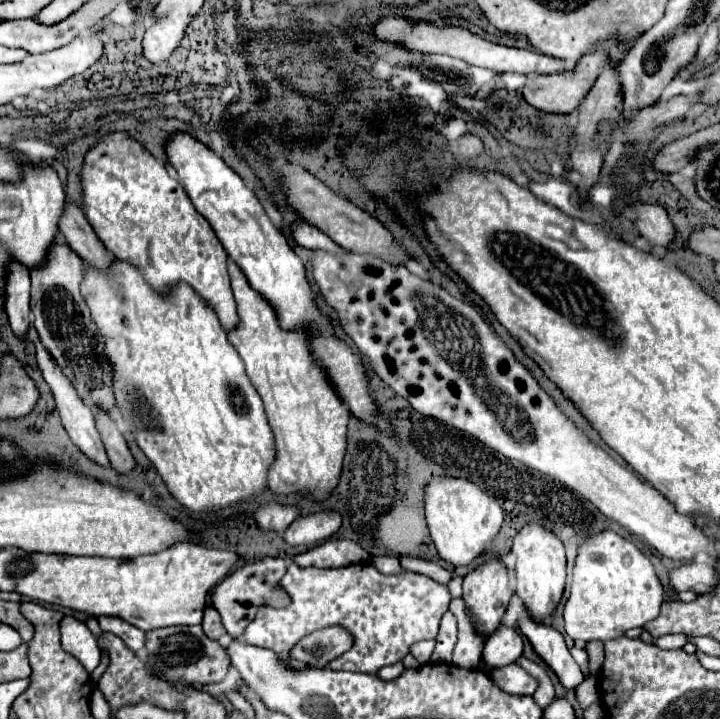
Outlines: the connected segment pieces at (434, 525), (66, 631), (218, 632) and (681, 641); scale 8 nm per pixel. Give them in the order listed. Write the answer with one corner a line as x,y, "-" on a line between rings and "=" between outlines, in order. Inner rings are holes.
442,477
426,487
426,521
438,555
450,565
468,567
498,535
502,527
502,509
478,485
472,485
472,481
=
65,615
60,621
61,645
72,655
78,657
80,663
92,673
98,663
100,663
100,651
98,651
98,641
90,633
90,629
85,622
74,616
=
206,605
206,609
204,609
202,627
204,627
204,633
206,633
210,639
216,639
216,641
218,641
222,635
226,635
226,629
224,629
224,625
222,625
222,621
220,621
218,611
216,611
214,607
210,607
210,605
=
680,633
680,635
666,635
666,637
660,637
656,645
658,645
660,649
682,649
686,643
688,643
688,637

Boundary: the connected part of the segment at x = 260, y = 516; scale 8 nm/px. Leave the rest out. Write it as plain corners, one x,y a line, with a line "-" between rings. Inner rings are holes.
268,505
258,509
256,523
264,531
284,531
294,519
298,517
298,509
292,507
280,507
280,505

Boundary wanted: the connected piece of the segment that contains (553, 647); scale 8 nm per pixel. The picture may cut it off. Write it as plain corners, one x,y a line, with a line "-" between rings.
528,613
518,621
518,625
522,635
534,647
534,651
556,673
564,689
576,689
584,681
580,667
574,663
564,643
564,637
556,629
552,629
550,625
540,625
532,621

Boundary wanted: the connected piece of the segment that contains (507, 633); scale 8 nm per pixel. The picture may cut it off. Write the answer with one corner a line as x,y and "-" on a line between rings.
500,625
500,629
484,643
482,661
486,663
488,669
500,669
510,663
516,663
520,655
522,655
522,635
512,627

